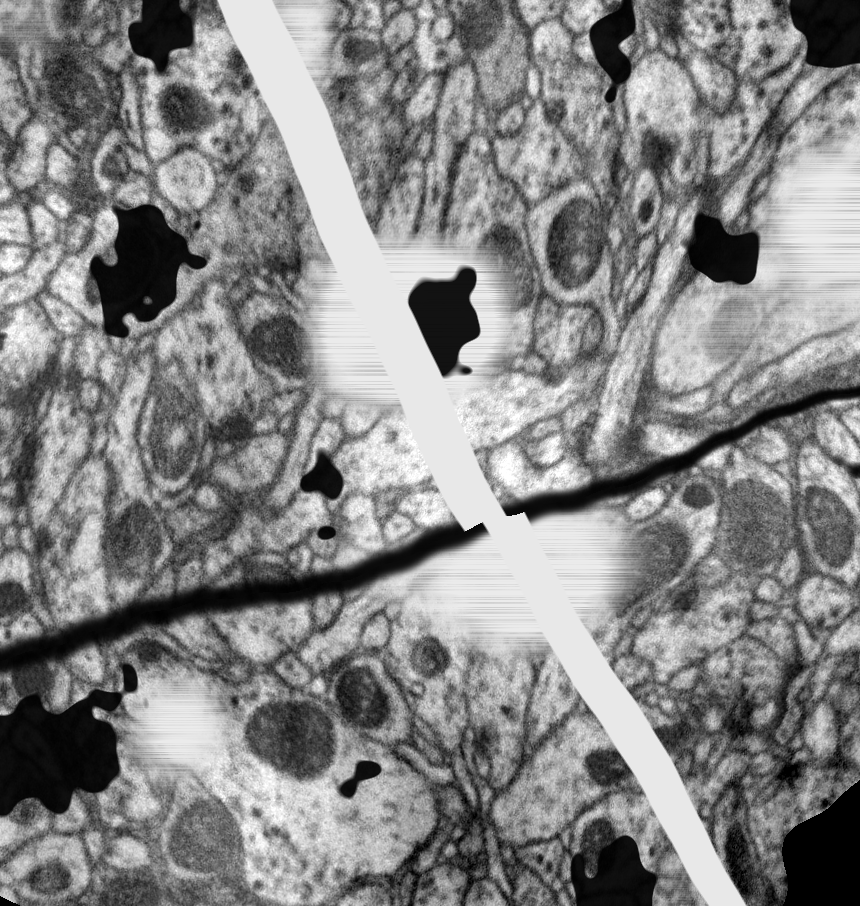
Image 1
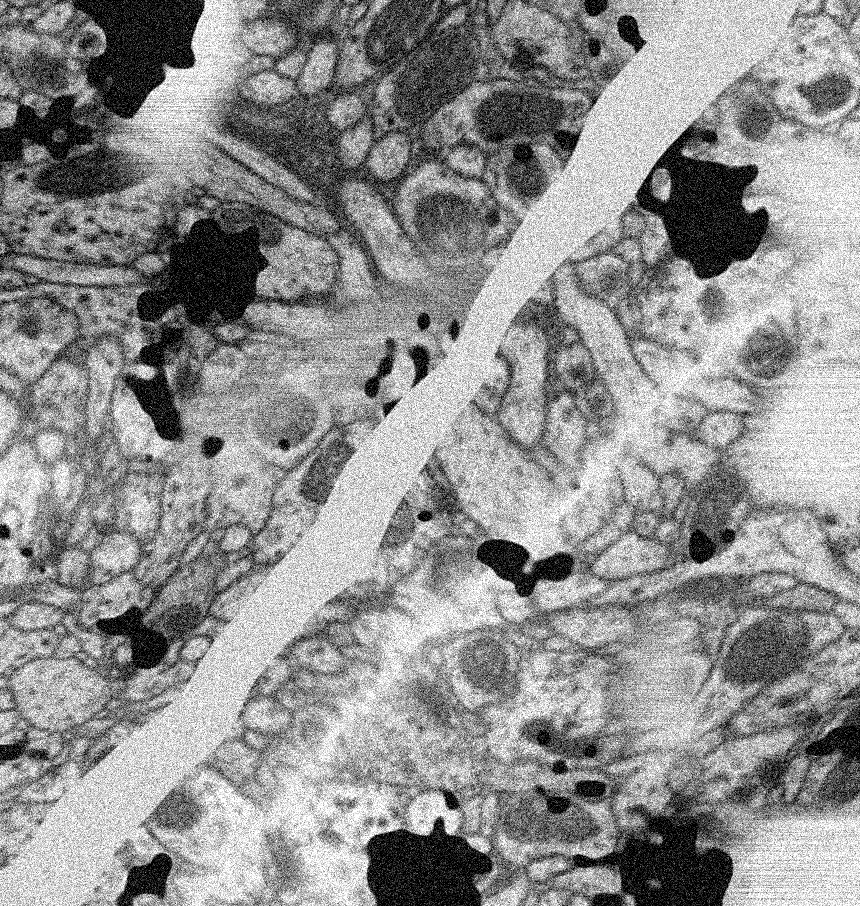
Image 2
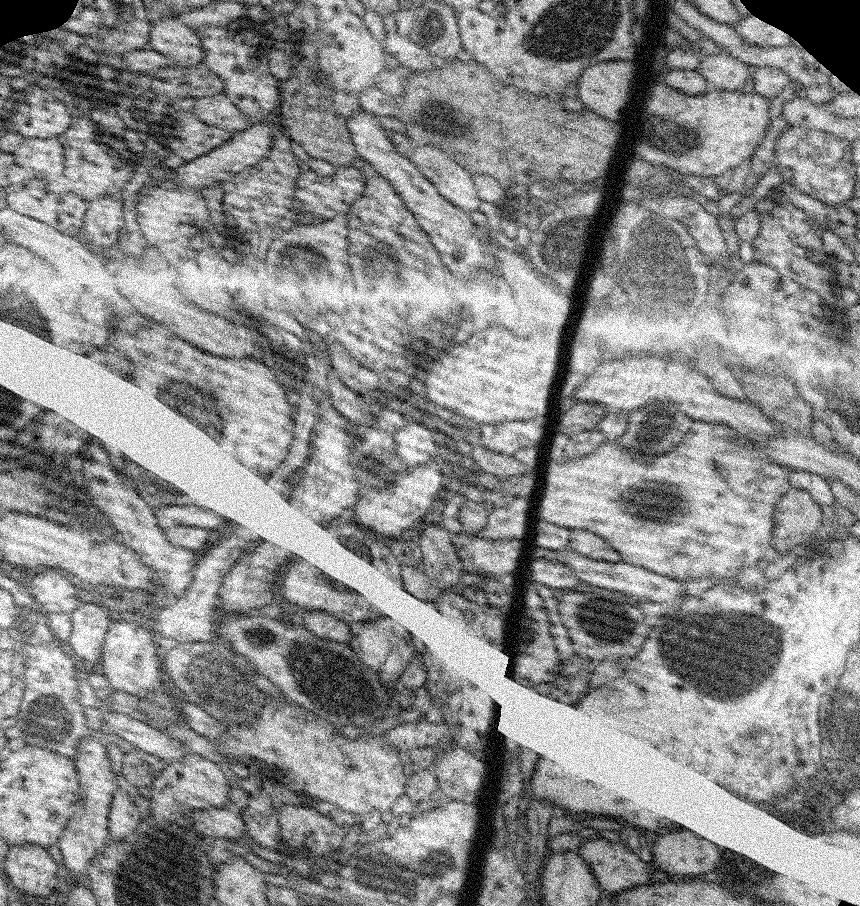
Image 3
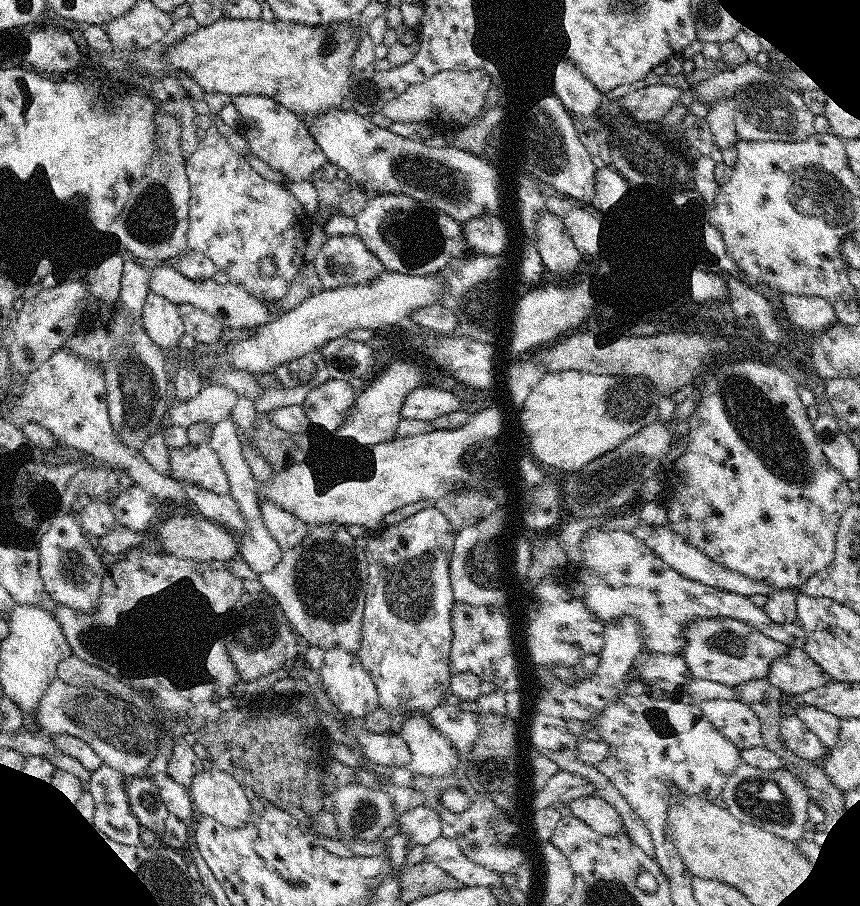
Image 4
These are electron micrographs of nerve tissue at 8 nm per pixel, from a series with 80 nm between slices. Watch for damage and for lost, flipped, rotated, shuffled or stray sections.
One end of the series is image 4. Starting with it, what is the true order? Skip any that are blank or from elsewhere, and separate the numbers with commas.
4, 2, 1, 3

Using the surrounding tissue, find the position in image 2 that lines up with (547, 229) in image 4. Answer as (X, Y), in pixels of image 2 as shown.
(370, 119)

